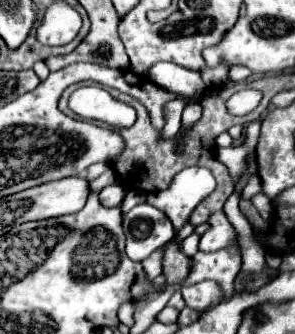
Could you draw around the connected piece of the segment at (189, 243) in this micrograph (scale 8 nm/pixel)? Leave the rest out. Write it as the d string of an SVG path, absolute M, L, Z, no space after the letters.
M191 234L189 238L185 238L185 240L181 240L181 242L179 242L179 250L181 250L185 256L193 258L193 256L195 256L195 252L197 252L199 238L201 238L199 234Z

